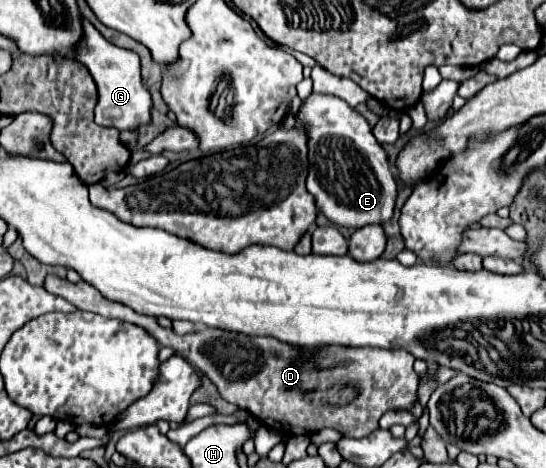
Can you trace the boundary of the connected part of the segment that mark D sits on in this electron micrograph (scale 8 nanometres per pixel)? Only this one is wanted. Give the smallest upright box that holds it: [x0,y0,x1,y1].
[45,275,419,439]

